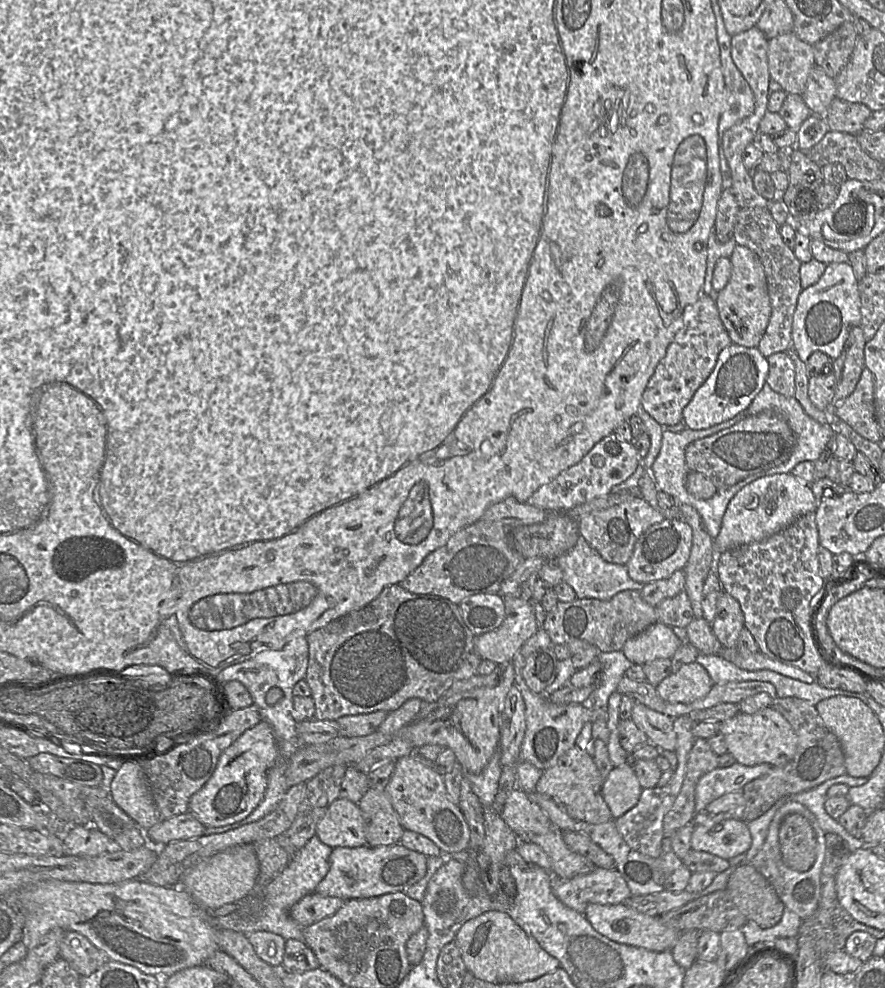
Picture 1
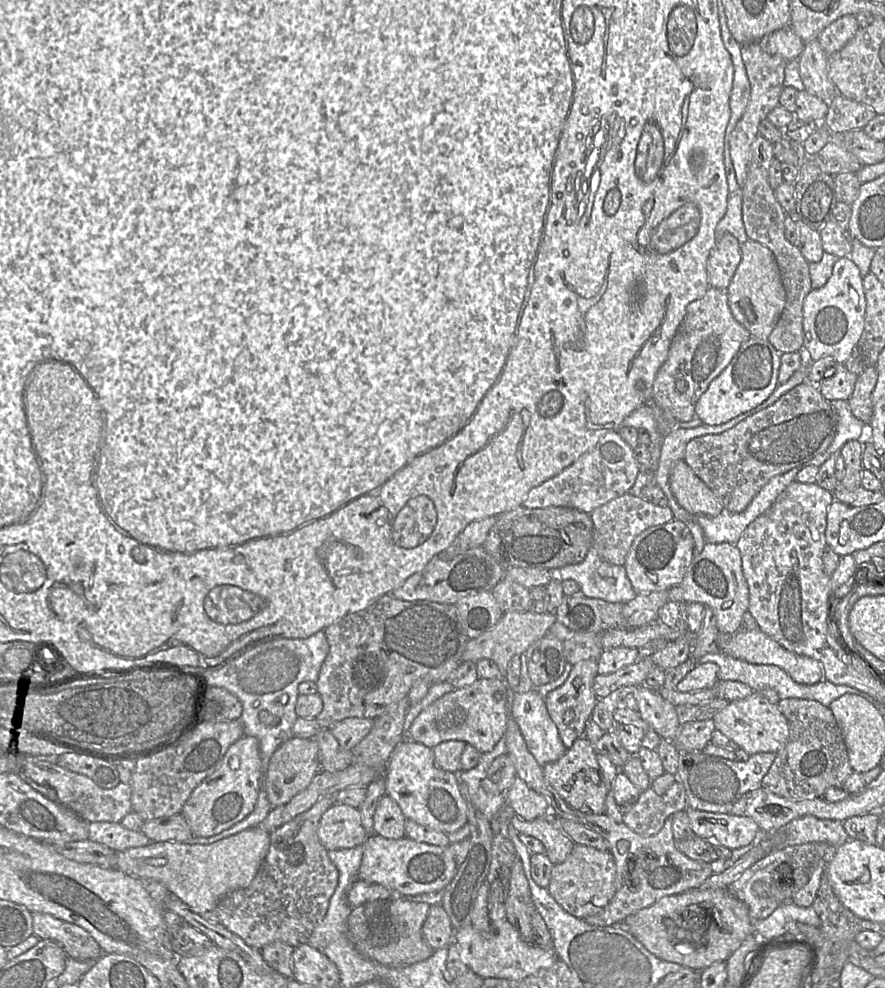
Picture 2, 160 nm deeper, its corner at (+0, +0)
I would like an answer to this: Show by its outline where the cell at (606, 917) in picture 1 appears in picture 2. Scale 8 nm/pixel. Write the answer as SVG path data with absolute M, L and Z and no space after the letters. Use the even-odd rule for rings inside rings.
M728 888L691 889L661 898L627 916L619 927L633 935L656 958L702 971L716 962L726 962L745 938L754 933L747 905Z

